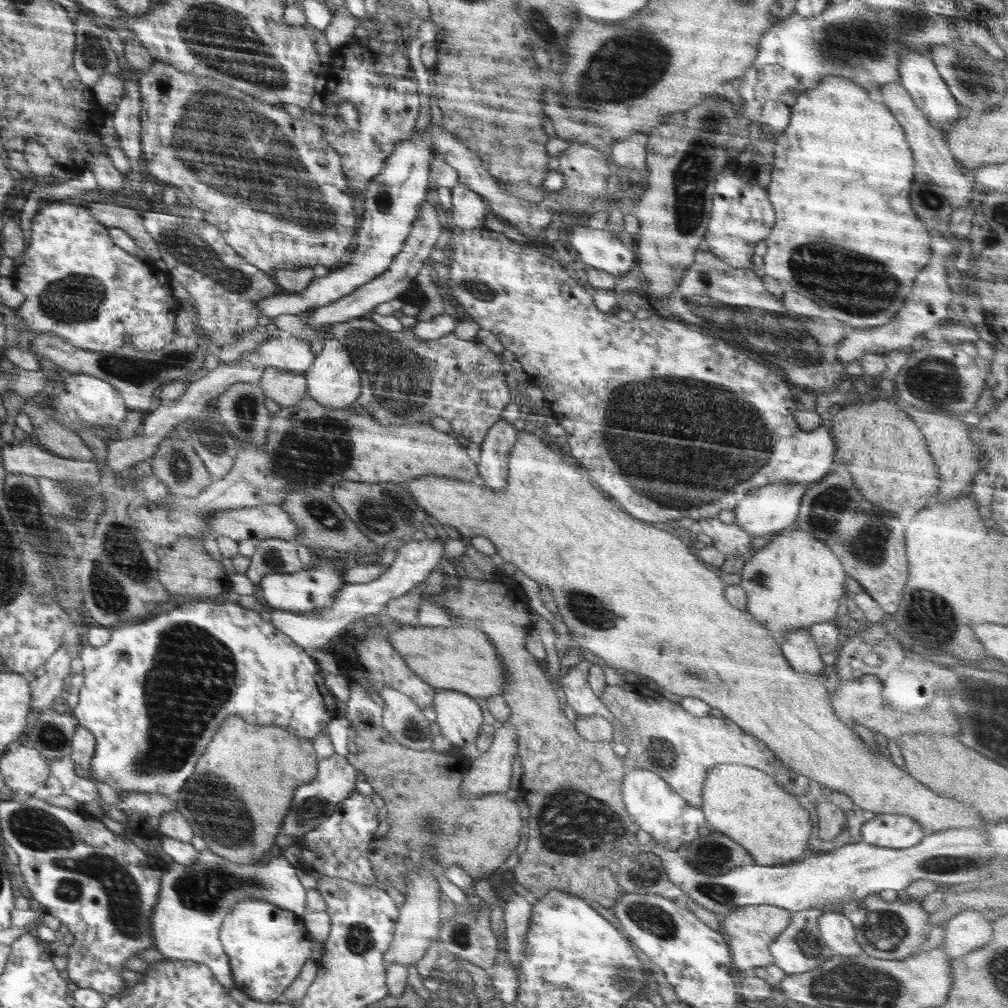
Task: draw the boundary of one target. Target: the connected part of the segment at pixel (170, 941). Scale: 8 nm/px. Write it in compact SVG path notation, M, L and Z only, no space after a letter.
M210 849L200 851L197 861L190 866L184 866L177 862L172 862L171 869L162 876L162 888L160 888L160 898L154 908L152 916L152 931L154 931L155 948L168 959L177 961L194 961L205 964L216 977L216 980L229 990L234 988L232 967L229 958L224 952L219 939L219 930L222 921L238 901L244 899L256 899L272 903L281 909L286 909L302 916L306 913L306 889L296 875L296 867L290 864L285 856L273 857L267 864L236 864L228 862L225 858L218 856Z

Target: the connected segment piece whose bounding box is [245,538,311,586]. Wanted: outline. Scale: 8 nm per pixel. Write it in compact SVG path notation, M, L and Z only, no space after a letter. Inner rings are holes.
M265 538L259 541L245 576L257 586L268 574L291 574L310 568L311 565L300 561L298 547L295 540Z

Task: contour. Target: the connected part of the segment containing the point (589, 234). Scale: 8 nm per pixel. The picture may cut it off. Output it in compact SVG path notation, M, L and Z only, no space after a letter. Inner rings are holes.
M572 224L568 231L568 246L586 264L608 272L617 280L636 262L636 247L628 249L610 231L592 229L585 224Z

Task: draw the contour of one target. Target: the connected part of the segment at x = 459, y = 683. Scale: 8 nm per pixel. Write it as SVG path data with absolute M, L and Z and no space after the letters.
M404 625L401 628L392 628L387 641L400 653L407 667L436 690L456 690L476 700L485 700L493 695L501 695L506 686L505 670L499 654L487 635L475 627Z

